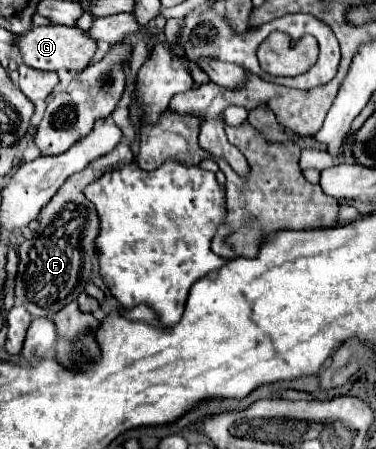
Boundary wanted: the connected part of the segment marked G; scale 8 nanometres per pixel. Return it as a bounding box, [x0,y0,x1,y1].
[16,25,98,71]

